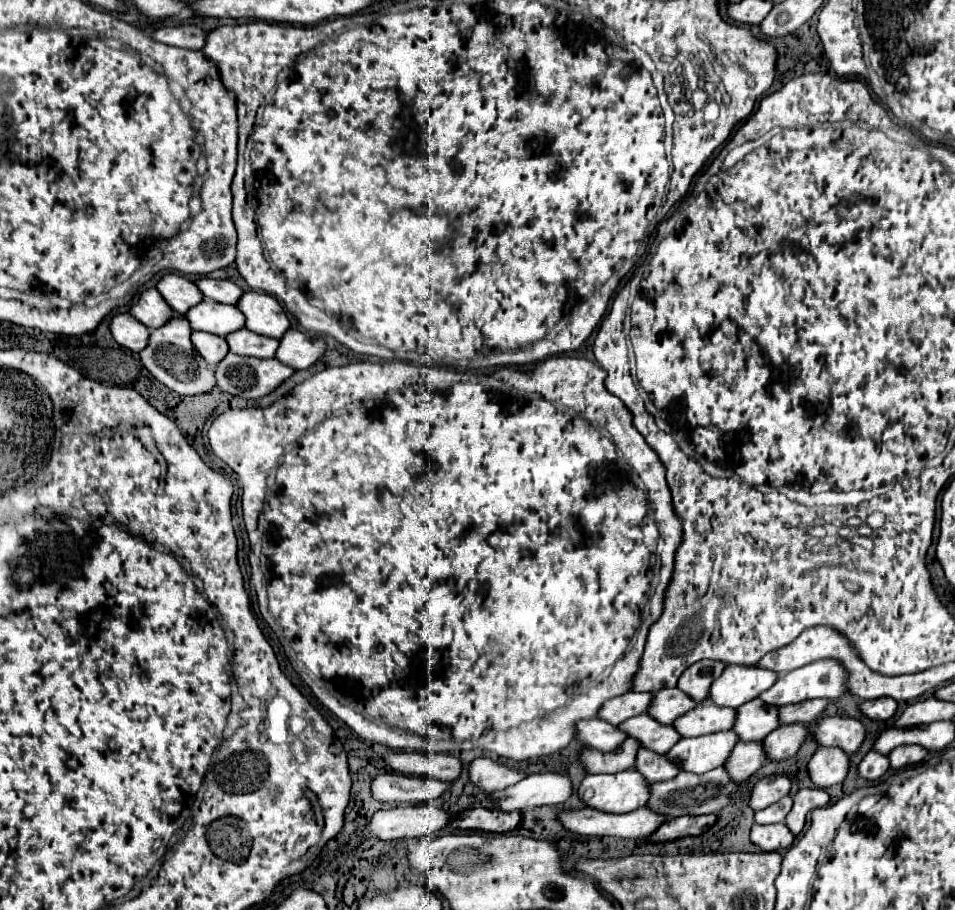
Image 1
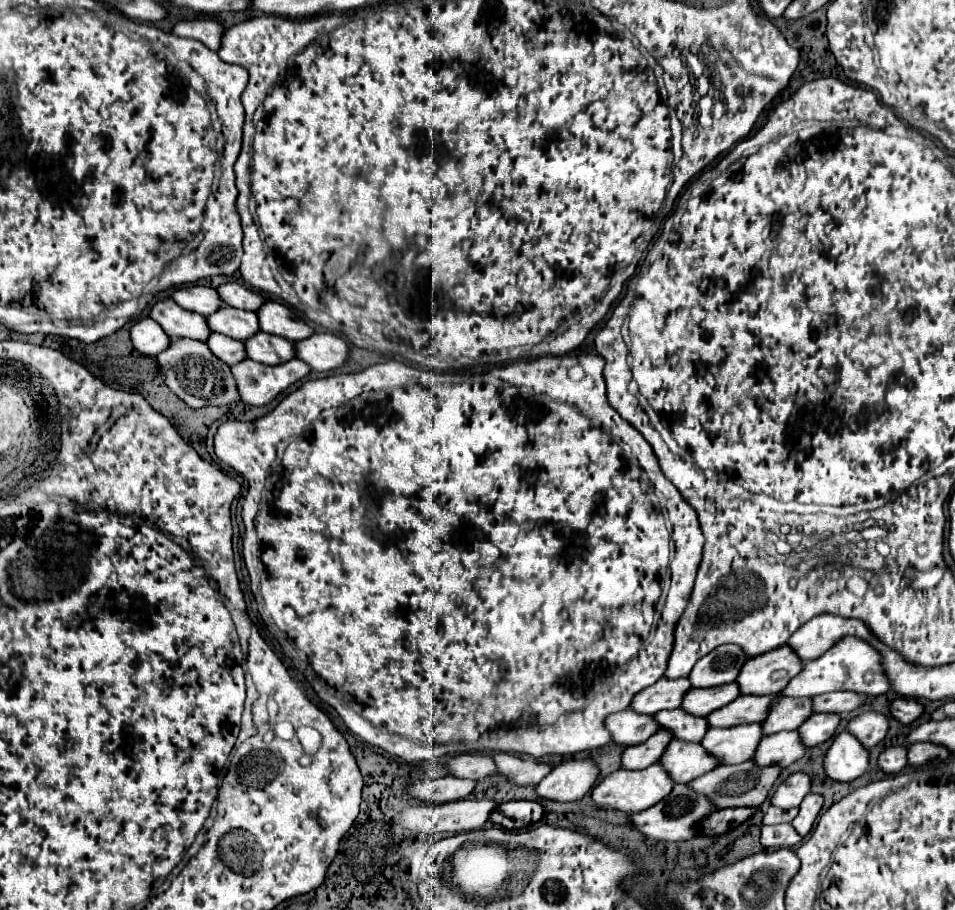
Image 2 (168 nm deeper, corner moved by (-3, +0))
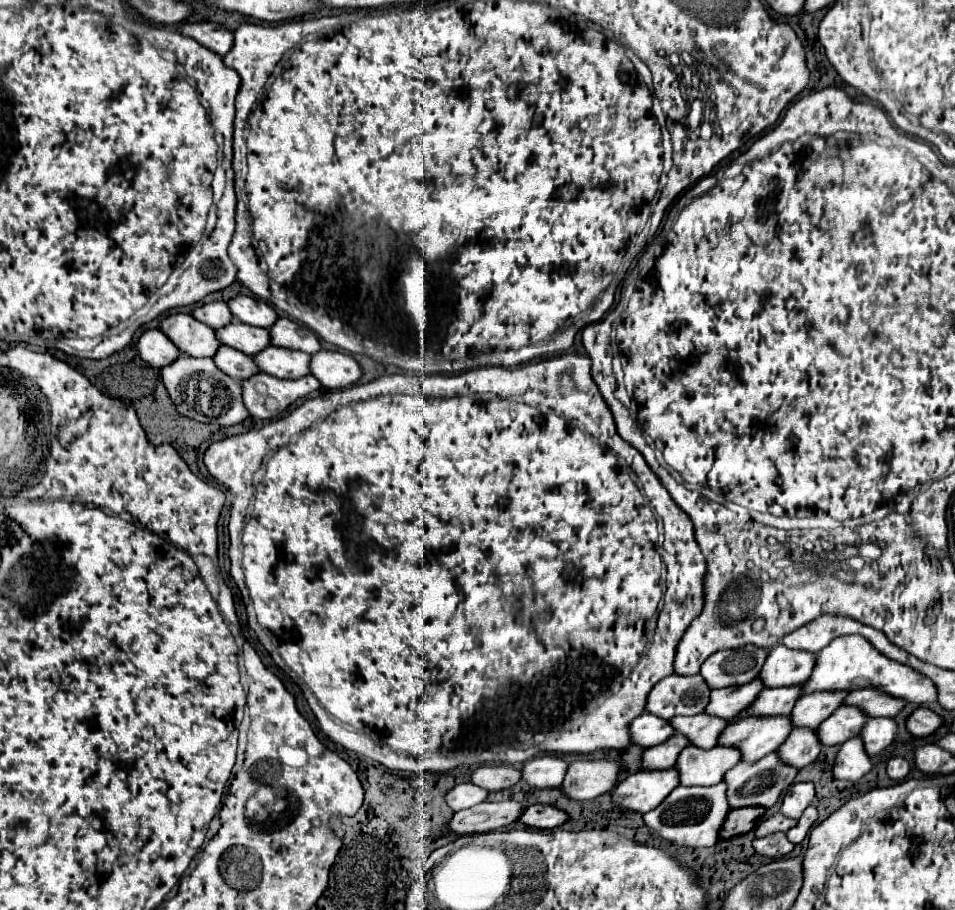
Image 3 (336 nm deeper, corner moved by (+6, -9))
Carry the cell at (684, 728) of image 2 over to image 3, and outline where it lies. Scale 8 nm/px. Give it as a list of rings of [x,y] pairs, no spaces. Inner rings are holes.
[[[695,714],[695,716],[675,716],[671,718],[671,726],[685,734],[691,744],[699,746],[699,748],[715,748],[719,734],[723,734],[723,730],[729,726],[729,722],[725,718],[719,716],[711,716],[711,714]]]

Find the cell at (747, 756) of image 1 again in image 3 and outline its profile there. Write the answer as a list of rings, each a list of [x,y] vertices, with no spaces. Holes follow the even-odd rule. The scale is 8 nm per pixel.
[[[795,728],[785,744],[779,746],[779,758],[789,766],[803,768],[813,764],[823,750],[823,744],[817,738],[817,732],[811,728]]]

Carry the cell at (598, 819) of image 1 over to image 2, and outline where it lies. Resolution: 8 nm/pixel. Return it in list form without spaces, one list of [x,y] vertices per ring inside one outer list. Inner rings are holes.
[[[674,785],[672,793],[666,799],[662,799],[660,803],[656,803],[654,807],[650,807],[646,811],[630,815],[630,825],[654,841],[686,841],[686,839],[692,839],[698,835],[696,827],[698,827],[700,819],[712,811],[714,811],[714,807],[708,805],[706,797],[696,795],[686,785]]]

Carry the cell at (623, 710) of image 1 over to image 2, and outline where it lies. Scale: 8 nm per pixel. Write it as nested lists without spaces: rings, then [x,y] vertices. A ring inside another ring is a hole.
[[[660,679],[656,685],[650,685],[648,689],[642,689],[632,699],[632,705],[628,709],[642,713],[642,715],[654,715],[662,709],[678,709],[684,693],[690,689],[688,679]]]

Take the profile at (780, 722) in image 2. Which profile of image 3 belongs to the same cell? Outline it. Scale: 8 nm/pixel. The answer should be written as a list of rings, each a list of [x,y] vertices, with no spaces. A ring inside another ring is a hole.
[[[805,694],[799,698],[791,712],[791,720],[795,726],[807,726],[807,728],[817,728],[825,718],[829,718],[839,706],[843,706],[843,698],[847,694]]]

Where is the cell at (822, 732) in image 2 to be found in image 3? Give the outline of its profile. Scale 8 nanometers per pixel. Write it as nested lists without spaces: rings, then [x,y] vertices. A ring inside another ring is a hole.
[[[841,706],[817,728],[817,736],[825,746],[835,746],[847,742],[847,738],[859,736],[859,730],[867,722],[867,714],[863,714],[857,706]]]

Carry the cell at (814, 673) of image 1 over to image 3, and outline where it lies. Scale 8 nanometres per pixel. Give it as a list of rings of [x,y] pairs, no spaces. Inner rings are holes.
[[[847,634],[835,638],[827,648],[823,648],[817,656],[817,664],[813,668],[811,678],[803,684],[803,694],[811,694],[817,690],[861,690],[861,688],[877,688],[893,694],[895,698],[903,698],[907,702],[925,704],[937,700],[935,684],[919,674],[917,670],[895,662],[883,656],[871,642],[867,642],[859,634]]]

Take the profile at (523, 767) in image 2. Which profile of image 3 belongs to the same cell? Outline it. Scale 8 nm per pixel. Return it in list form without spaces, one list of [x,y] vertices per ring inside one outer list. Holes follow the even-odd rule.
[[[555,754],[539,756],[523,766],[523,780],[535,788],[559,788],[567,774],[569,762]]]

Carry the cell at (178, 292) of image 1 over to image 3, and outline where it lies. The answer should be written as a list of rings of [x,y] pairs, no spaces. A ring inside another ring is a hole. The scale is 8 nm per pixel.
[[[211,302],[203,304],[193,310],[193,316],[199,318],[201,322],[213,326],[213,328],[223,328],[233,320],[233,314],[225,302]]]

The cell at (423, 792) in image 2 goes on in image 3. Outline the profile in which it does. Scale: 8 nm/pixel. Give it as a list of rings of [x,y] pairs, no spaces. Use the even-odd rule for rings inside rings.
[[[465,782],[465,784],[457,784],[451,792],[447,792],[445,800],[455,812],[459,812],[463,808],[471,808],[471,806],[485,802],[487,796],[489,796],[487,790],[475,786],[473,782]]]

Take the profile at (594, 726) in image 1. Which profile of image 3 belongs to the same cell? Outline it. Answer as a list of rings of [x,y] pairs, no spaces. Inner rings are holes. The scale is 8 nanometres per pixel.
[[[641,714],[631,722],[631,738],[633,744],[639,744],[643,748],[651,748],[657,744],[663,744],[675,734],[675,728],[671,726],[669,720],[663,720],[655,714]]]

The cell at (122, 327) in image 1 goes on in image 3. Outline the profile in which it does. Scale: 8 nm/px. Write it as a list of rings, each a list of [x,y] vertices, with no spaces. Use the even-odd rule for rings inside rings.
[[[161,330],[143,332],[143,336],[139,338],[139,346],[137,348],[139,348],[139,356],[147,364],[151,364],[155,368],[169,366],[181,354],[179,348]]]

